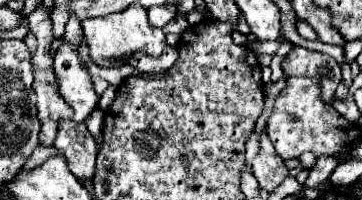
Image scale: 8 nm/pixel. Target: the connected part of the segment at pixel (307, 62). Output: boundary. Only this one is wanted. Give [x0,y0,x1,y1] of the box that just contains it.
[281,47,341,103]

